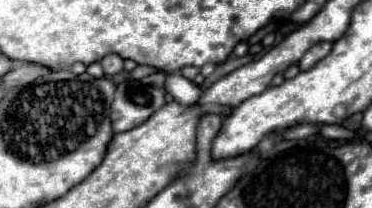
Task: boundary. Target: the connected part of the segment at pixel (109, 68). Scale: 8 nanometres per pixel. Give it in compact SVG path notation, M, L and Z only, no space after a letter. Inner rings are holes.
M110 53L110 55L106 55L102 61L100 61L100 65L102 65L102 69L104 69L104 73L106 75L116 75L116 73L120 73L124 67L124 59L120 57L120 55L114 55L114 53Z

